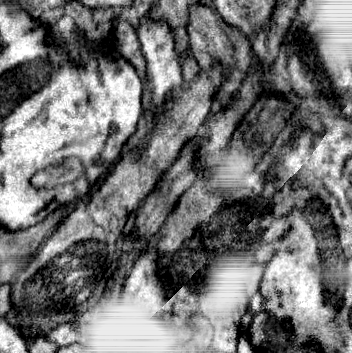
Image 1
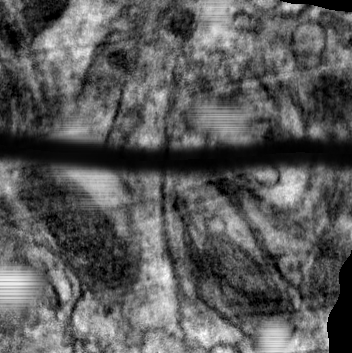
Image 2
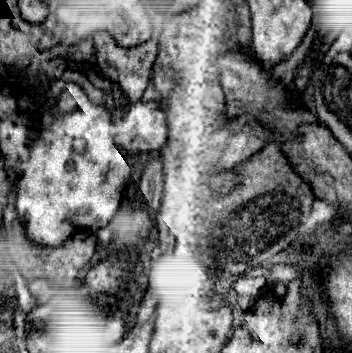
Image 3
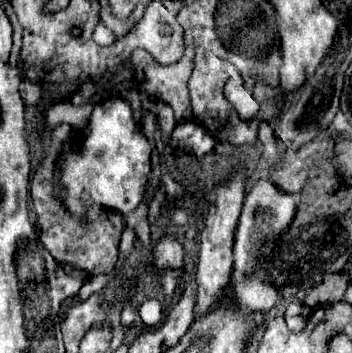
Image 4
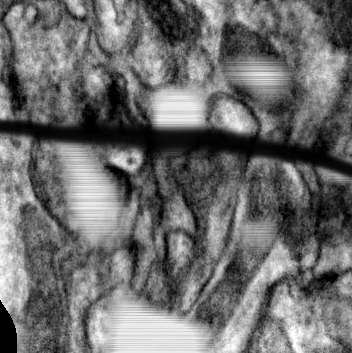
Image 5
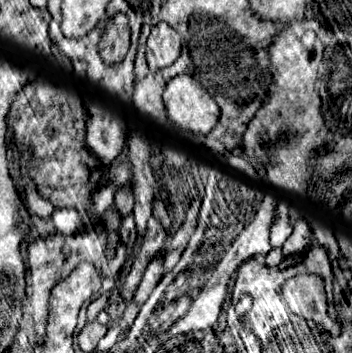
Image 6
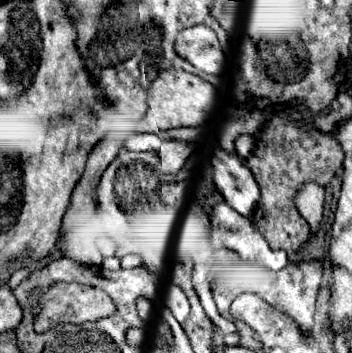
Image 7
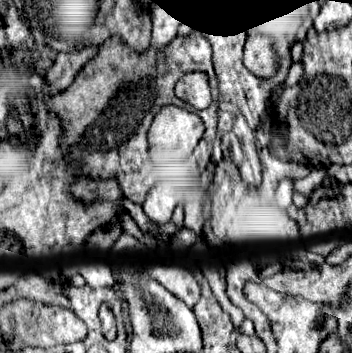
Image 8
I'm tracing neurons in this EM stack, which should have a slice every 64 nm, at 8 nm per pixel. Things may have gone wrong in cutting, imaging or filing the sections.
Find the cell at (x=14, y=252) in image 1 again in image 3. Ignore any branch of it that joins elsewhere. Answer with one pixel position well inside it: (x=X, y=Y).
(x=61, y=265)

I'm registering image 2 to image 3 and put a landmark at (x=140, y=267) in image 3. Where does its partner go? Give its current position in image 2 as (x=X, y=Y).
(x=193, y=218)

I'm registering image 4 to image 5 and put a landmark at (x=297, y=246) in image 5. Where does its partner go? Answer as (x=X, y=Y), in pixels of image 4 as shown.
(x=292, y=274)

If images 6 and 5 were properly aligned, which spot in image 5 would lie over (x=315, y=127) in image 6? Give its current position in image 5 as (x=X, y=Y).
(x=351, y=139)

